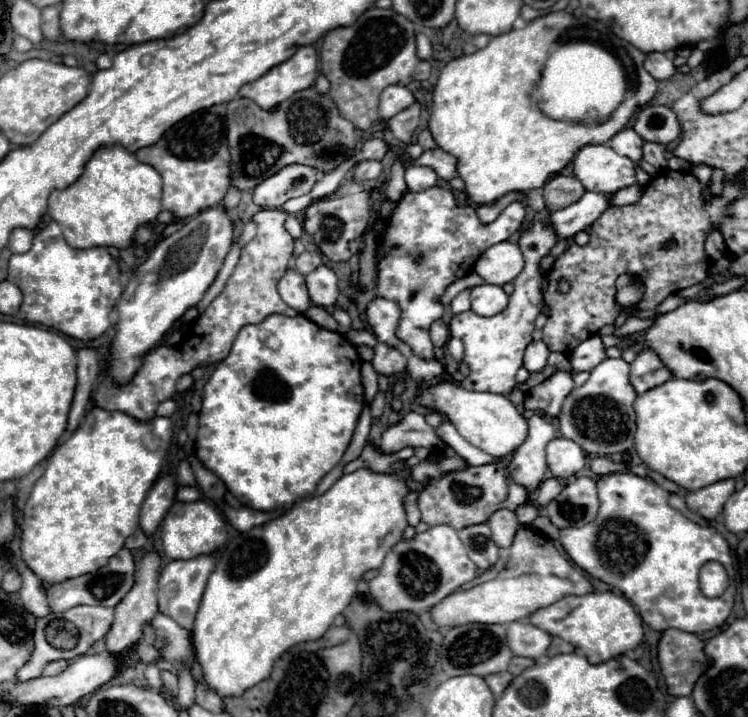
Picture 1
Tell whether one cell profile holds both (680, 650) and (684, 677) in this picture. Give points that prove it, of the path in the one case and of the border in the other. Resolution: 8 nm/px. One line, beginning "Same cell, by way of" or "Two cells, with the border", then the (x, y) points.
Same cell, by way of (682, 664)

